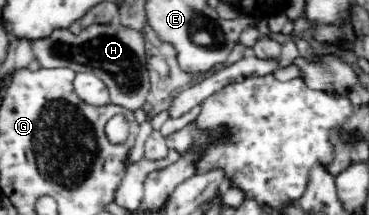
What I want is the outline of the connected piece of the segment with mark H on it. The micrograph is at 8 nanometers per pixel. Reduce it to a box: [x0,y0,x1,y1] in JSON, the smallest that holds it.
[31,25,149,109]

